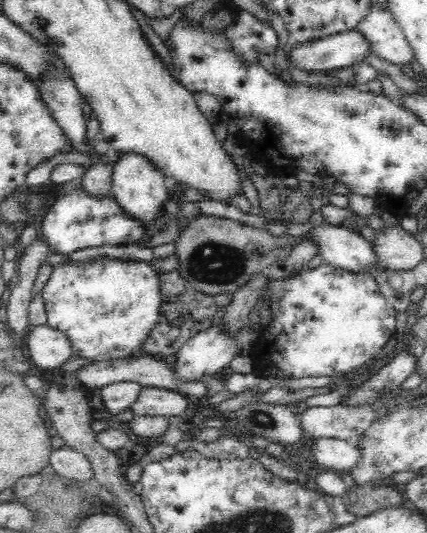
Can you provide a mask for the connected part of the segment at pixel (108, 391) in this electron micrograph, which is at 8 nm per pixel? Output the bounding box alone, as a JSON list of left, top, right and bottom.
[100,382,143,416]

